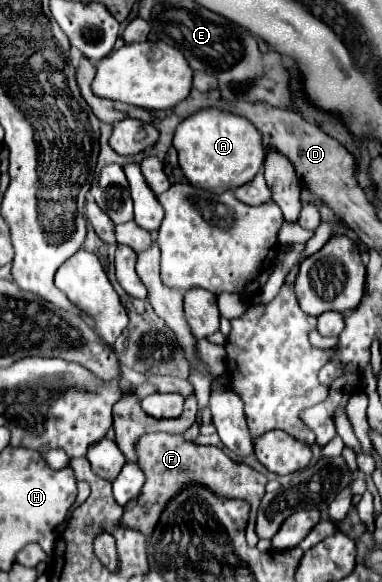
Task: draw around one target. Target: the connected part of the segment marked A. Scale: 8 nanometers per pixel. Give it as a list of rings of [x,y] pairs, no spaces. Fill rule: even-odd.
[[[204,108],[184,118],[174,132],[174,148],[178,150],[180,168],[188,182],[214,194],[250,182],[260,172],[266,158],[262,134],[256,126],[248,118],[218,108]]]

